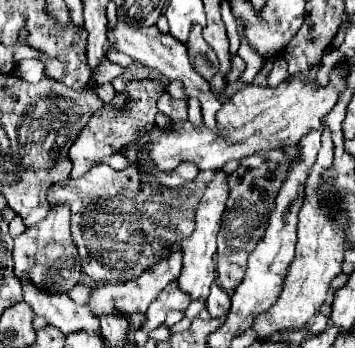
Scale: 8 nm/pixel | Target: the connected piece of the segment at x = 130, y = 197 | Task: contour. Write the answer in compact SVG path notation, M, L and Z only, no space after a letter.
M96 165L78 179L54 183L46 197L50 205L70 205L72 239L78 247L82 269L94 281L116 283L136 279L146 267L180 249L182 241L194 231L198 203L216 173L218 169L200 171L196 179L182 187L166 187L148 175L140 175L136 167L116 171L110 165Z

